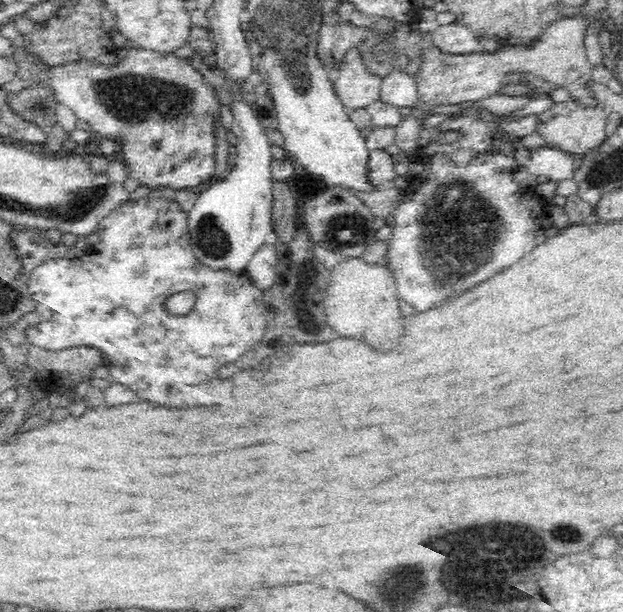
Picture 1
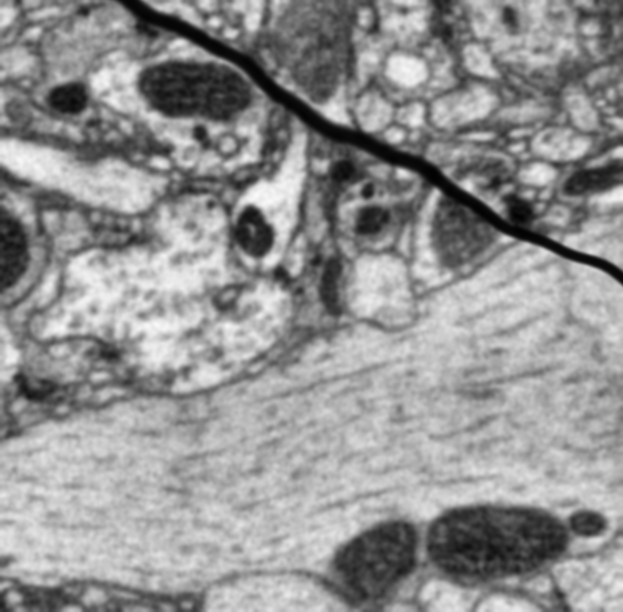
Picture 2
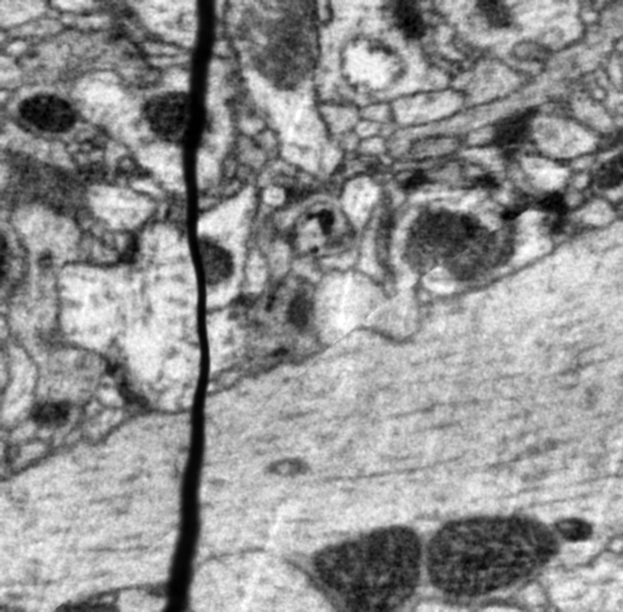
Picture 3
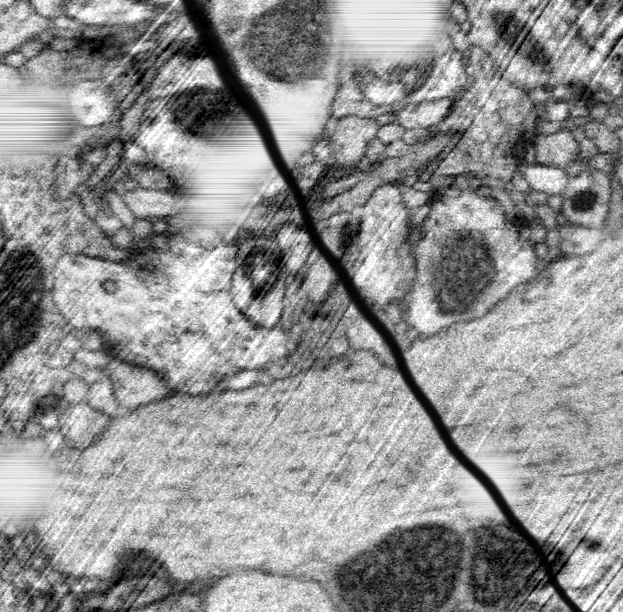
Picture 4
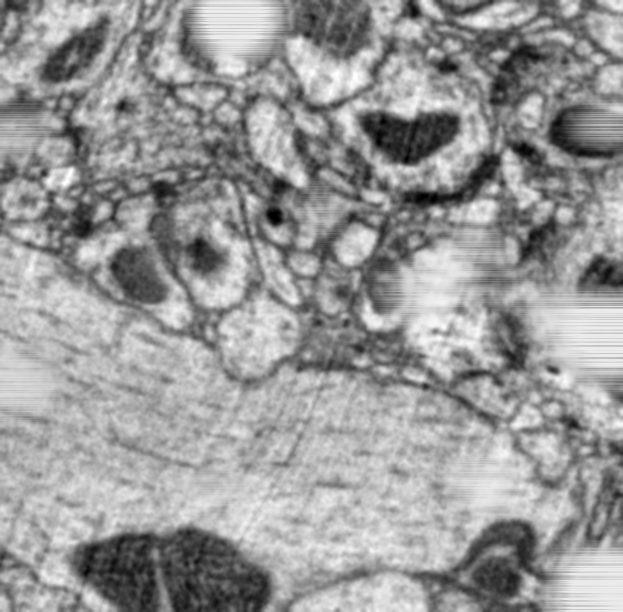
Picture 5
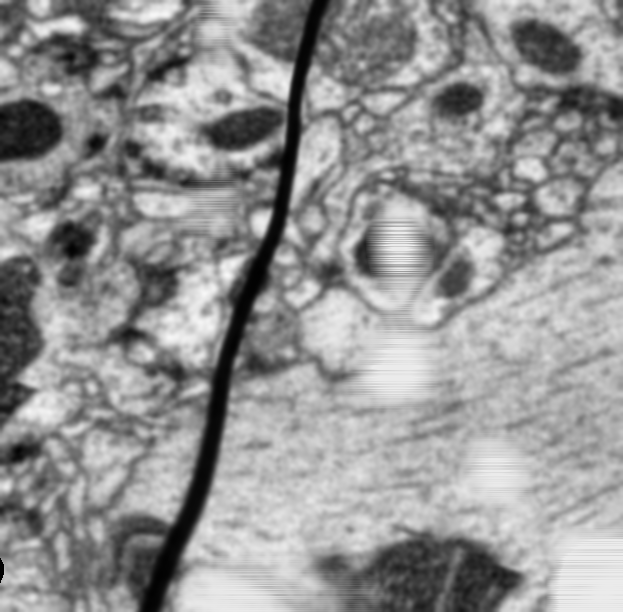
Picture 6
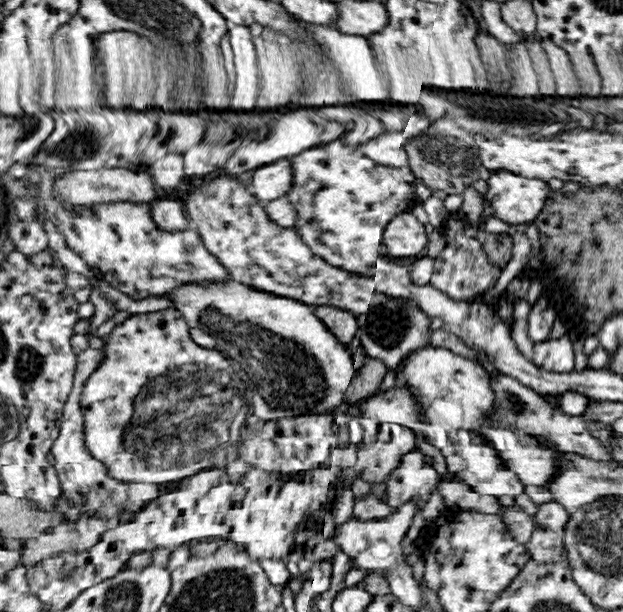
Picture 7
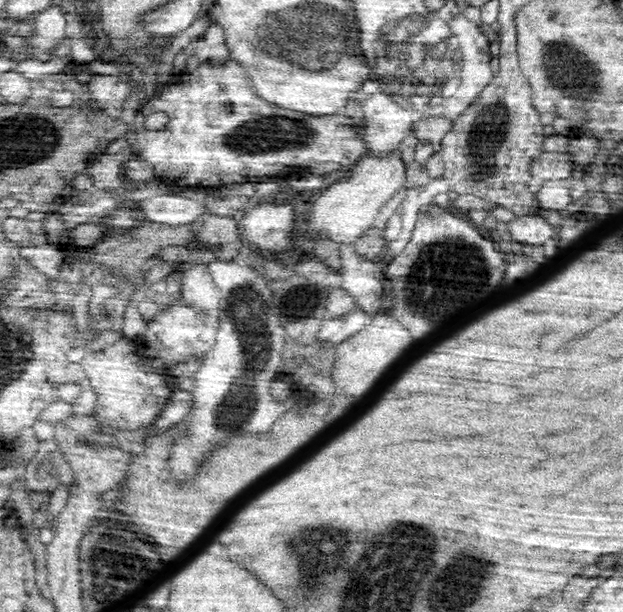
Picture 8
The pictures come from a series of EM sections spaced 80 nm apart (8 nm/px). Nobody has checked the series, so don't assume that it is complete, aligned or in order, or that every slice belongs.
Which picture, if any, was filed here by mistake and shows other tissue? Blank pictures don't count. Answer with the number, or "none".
7

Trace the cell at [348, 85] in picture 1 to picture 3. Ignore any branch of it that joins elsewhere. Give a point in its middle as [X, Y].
[341, 117]

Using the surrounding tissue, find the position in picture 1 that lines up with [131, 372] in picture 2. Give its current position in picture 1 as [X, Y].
[135, 381]

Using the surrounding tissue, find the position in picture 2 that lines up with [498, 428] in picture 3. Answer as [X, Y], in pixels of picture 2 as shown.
[515, 417]

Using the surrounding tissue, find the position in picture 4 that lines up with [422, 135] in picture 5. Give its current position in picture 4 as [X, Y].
[229, 120]

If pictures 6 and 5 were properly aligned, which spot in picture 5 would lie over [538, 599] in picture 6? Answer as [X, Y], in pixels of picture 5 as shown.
[77, 595]

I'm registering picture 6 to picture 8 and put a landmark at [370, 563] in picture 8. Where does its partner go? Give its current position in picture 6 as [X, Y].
[388, 587]

